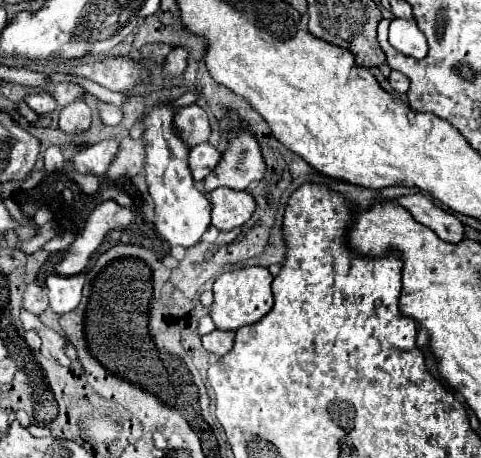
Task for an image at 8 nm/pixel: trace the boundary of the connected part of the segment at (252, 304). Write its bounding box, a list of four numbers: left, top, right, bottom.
[211,267,273,331]

